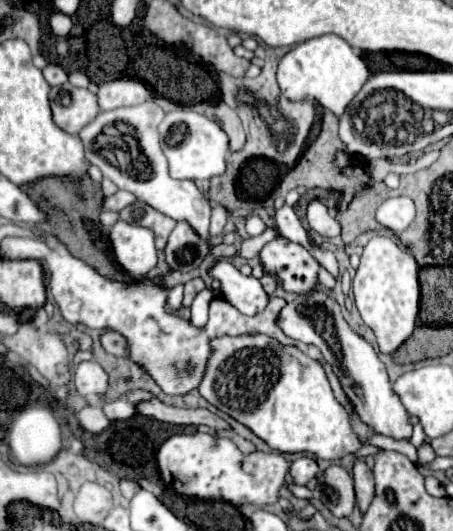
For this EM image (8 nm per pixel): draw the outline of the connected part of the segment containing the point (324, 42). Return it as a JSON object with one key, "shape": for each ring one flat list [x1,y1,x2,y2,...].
{"shape":[[328,33,308,39,288,51,278,65,278,85,282,93,292,101,314,101,324,109,330,109,338,117,368,81,370,71,362,57,338,35]]}

